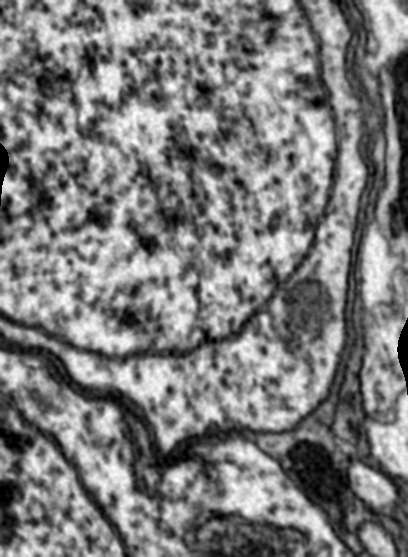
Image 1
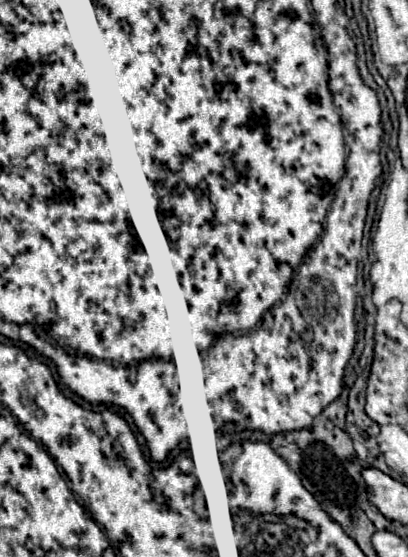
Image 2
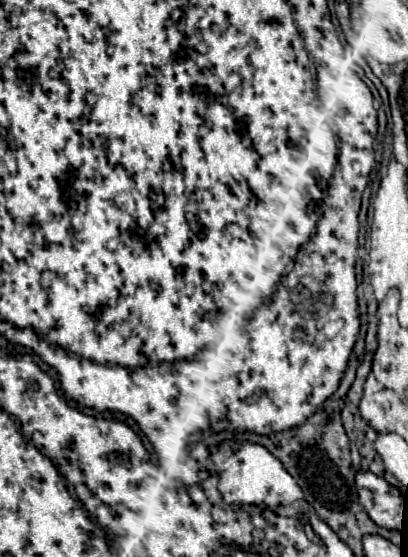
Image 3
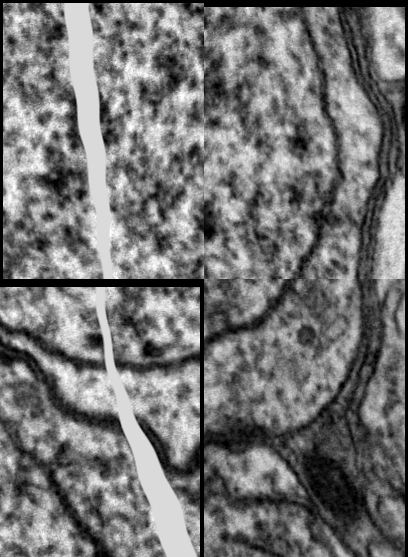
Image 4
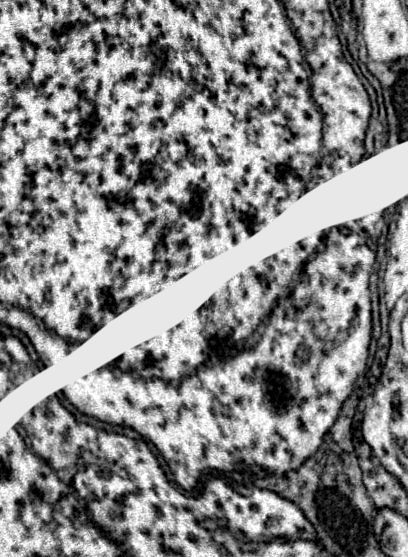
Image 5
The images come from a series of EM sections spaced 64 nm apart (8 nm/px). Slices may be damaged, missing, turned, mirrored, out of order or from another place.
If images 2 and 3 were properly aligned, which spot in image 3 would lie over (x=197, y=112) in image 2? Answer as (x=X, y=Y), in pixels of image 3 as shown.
(x=184, y=121)

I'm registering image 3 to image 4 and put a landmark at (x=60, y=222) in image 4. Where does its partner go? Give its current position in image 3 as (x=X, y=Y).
(x=65, y=223)

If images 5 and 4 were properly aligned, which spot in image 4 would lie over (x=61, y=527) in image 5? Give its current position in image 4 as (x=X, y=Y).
(x=39, y=519)

